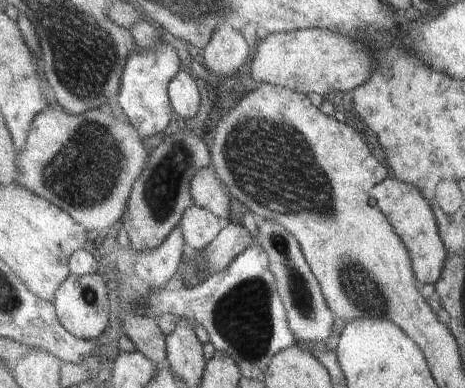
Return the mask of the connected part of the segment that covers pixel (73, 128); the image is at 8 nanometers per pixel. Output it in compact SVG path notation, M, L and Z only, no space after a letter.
M50 109L40 112L31 127L28 143L20 153L20 173L18 183L36 191L36 195L56 203L60 209L67 211L80 225L88 231L102 231L112 227L126 214L129 198L135 181L143 174L147 166L148 151L142 143L143 137L132 123L116 119L106 109L88 111L84 115L70 115L62 109Z

